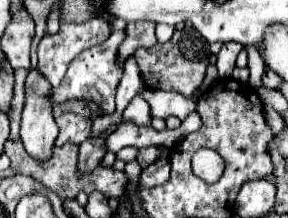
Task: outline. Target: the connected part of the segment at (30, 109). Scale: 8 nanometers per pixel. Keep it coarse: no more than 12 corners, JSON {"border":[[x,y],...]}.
{"border":[[29,71],[21,121],[25,151],[53,155],[57,123],[45,93],[51,85]]}

